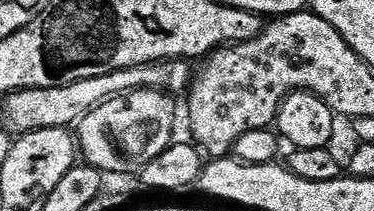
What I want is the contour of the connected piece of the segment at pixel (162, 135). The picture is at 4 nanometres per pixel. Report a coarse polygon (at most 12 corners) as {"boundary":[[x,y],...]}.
{"boundary":[[136,88],[81,117],[84,163],[140,173],[174,143],[174,97]]}

